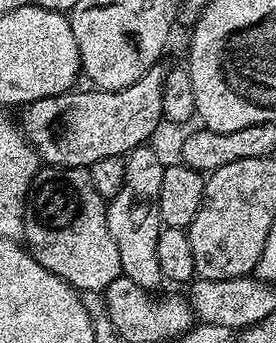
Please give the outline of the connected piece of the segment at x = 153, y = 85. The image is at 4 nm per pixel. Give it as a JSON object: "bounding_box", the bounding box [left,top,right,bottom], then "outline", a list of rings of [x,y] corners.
{"bounding_box":[22,63,168,169],"outline":[[[158,63],[142,78],[138,78],[138,82],[122,90],[113,92],[73,90],[64,92],[60,96],[47,96],[36,100],[23,109],[22,131],[28,143],[36,149],[37,157],[48,166],[89,169],[94,162],[98,162],[98,158],[127,157],[129,152],[147,145],[151,141],[148,139],[155,134],[156,127],[164,120],[162,94],[166,77],[168,77],[168,68],[163,63]]]}

